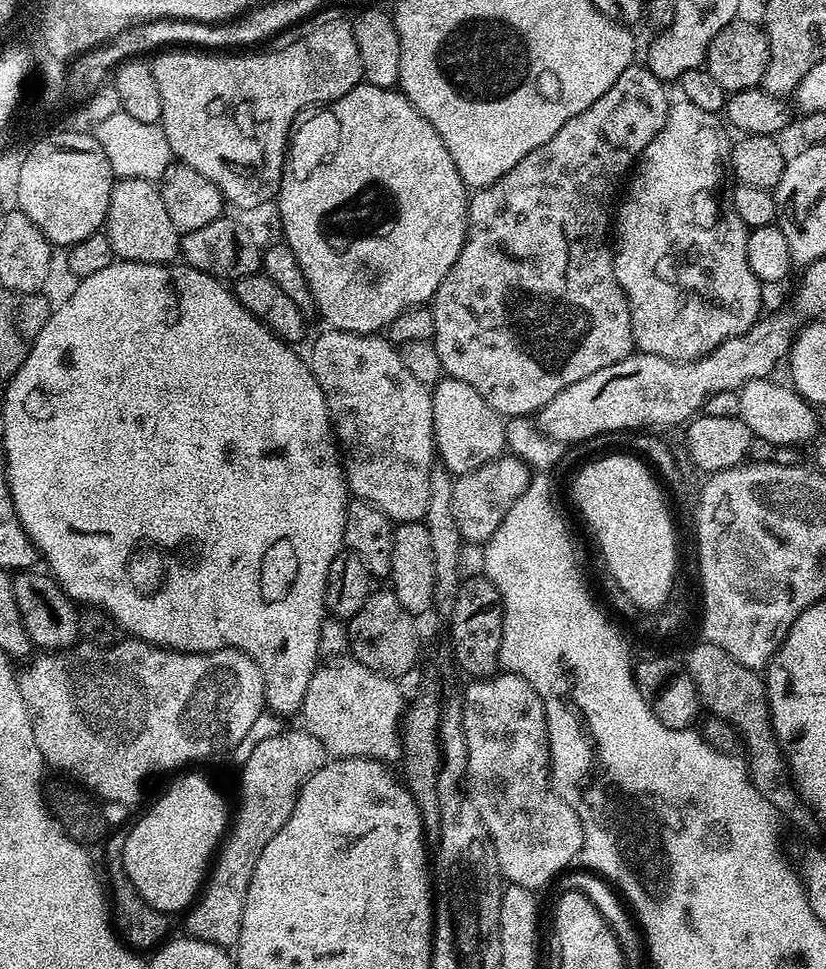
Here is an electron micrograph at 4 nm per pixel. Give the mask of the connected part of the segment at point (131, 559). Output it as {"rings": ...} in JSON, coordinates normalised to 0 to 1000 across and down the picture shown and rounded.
{"rings":[[[140,268],[140,269],[139,269],[139,270],[137,270],[137,271],[136,271],[136,272],[134,272],[134,273],[133,273],[133,275],[128,275],[128,276],[126,276],[126,278],[125,278],[125,279],[119,279],[119,280],[116,280],[116,282],[115,282],[115,283],[109,283],[109,284],[108,284],[108,285],[103,285],[103,286],[100,286],[100,288],[98,288],[98,289],[97,289],[97,290],[96,290],[96,292],[93,292],[93,293],[97,293],[97,294],[94,294],[94,295],[93,295],[93,297],[92,297],[92,298],[90,298],[90,299],[88,299],[88,301],[87,301],[87,302],[85,302],[85,303],[84,303],[84,305],[82,305],[82,307],[80,307],[80,308],[79,308],[79,310],[77,310],[77,311],[75,311],[75,312],[74,312],[74,314],[73,314],[73,315],[70,315],[70,316],[69,316],[69,318],[68,318],[68,315],[67,315],[67,317],[64,317],[64,318],[63,318],[63,319],[62,319],[62,321],[59,321],[59,323],[58,323],[58,331],[57,331],[57,332],[56,332],[56,336],[51,336],[51,345],[46,345],[46,349],[41,349],[41,357],[40,357],[40,358],[39,358],[39,360],[38,360],[38,361],[36,361],[36,365],[35,365],[35,366],[34,366],[34,368],[33,368],[33,369],[31,369],[31,374],[27,374],[27,378],[22,378],[22,382],[21,382],[21,383],[19,383],[19,385],[18,385],[18,386],[16,386],[16,388],[13,388],[13,390],[12,390],[12,391],[11,391],[11,392],[10,392],[10,393],[8,393],[8,396],[10,396],[10,401],[7,401],[7,402],[6,402],[6,405],[5,405],[5,466],[2,466],[2,473],[4,473],[4,475],[5,475],[5,476],[6,476],[6,477],[8,477],[8,478],[10,478],[10,501],[11,501],[11,502],[12,502],[12,510],[13,510],[13,511],[15,511],[15,517],[16,517],[16,518],[17,518],[17,526],[18,526],[18,527],[19,527],[19,529],[21,529],[21,530],[22,530],[22,535],[23,535],[23,536],[24,536],[24,538],[25,538],[25,539],[27,539],[27,543],[28,543],[28,544],[29,544],[29,546],[30,546],[30,547],[31,547],[31,551],[33,551],[33,552],[34,552],[34,554],[35,554],[35,555],[38,555],[38,556],[39,556],[39,558],[40,558],[40,559],[41,559],[41,563],[42,563],[42,564],[44,564],[44,568],[45,568],[45,571],[47,571],[47,573],[48,573],[48,574],[50,574],[50,575],[51,575],[51,578],[52,578],[52,581],[53,581],[53,578],[54,578],[54,580],[56,580],[56,581],[58,581],[58,583],[56,583],[56,586],[57,586],[57,589],[58,589],[58,590],[59,590],[59,591],[61,591],[61,593],[63,593],[63,594],[64,594],[64,596],[67,596],[67,598],[68,598],[68,600],[70,600],[70,602],[71,602],[71,603],[73,603],[73,604],[74,604],[74,605],[75,605],[75,609],[76,609],[76,610],[77,610],[77,612],[80,612],[80,613],[81,613],[81,615],[82,615],[82,616],[84,616],[84,617],[85,617],[85,618],[86,618],[86,619],[90,619],[90,620],[92,620],[92,622],[93,622],[93,624],[97,624],[97,625],[105,625],[105,626],[107,626],[107,627],[108,627],[108,628],[121,628],[121,630],[122,630],[122,631],[125,631],[125,632],[126,632],[126,633],[127,633],[127,634],[128,634],[128,635],[131,635],[131,636],[132,636],[132,638],[134,638],[134,639],[136,639],[136,640],[137,640],[137,642],[138,642],[138,643],[140,643],[140,644],[144,644],[144,645],[145,645],[145,647],[146,647],[146,648],[148,648],[148,649],[149,649],[149,651],[150,651],[150,652],[151,652],[151,653],[154,653],[154,655],[155,655],[155,656],[156,656],[156,657],[160,657],[160,658],[163,658],[163,659],[167,659],[167,660],[176,660],[176,662],[177,662],[177,664],[178,664],[178,665],[185,665],[185,666],[186,666],[186,667],[191,667],[191,668],[192,668],[192,669],[208,669],[208,670],[211,670],[211,671],[212,671],[212,672],[213,672],[213,673],[258,673],[258,672],[259,672],[259,671],[269,671],[269,670],[270,670],[270,669],[287,669],[287,670],[288,670],[288,671],[293,671],[293,672],[294,672],[294,673],[297,673],[297,674],[298,674],[298,675],[299,675],[299,676],[300,676],[300,677],[301,677],[301,678],[303,678],[303,680],[305,680],[305,681],[306,681],[306,683],[309,683],[309,684],[310,684],[310,686],[311,686],[311,687],[312,687],[312,691],[317,691],[317,704],[318,704],[318,705],[320,705],[320,725],[321,725],[321,728],[322,728],[322,731],[323,731],[323,734],[327,734],[327,735],[332,735],[332,736],[334,736],[334,738],[335,738],[335,739],[338,739],[338,740],[340,740],[340,741],[347,741],[347,739],[354,739],[354,738],[356,738],[356,737],[357,737],[357,735],[358,735],[358,738],[360,738],[360,736],[362,736],[362,735],[363,735],[363,734],[364,734],[364,732],[367,732],[367,730],[368,730],[368,721],[369,721],[369,720],[370,720],[370,712],[372,712],[372,711],[373,711],[373,709],[374,709],[374,708],[375,708],[375,700],[377,700],[377,699],[378,699],[378,697],[380,697],[380,695],[381,695],[381,693],[383,693],[383,690],[384,690],[384,688],[385,688],[385,682],[386,682],[386,681],[387,681],[387,680],[389,680],[389,677],[390,677],[390,674],[389,674],[389,672],[387,672],[387,655],[389,655],[389,654],[390,654],[390,646],[391,646],[391,645],[392,645],[392,642],[393,642],[393,639],[395,639],[395,628],[393,628],[393,625],[392,625],[392,618],[393,618],[393,617],[395,617],[395,601],[396,601],[396,600],[397,600],[397,593],[398,593],[398,592],[400,592],[400,580],[404,580],[404,576],[406,576],[406,575],[407,575],[407,573],[409,573],[409,571],[410,571],[410,570],[413,570],[413,569],[414,569],[414,567],[415,567],[415,566],[416,566],[416,564],[418,564],[418,560],[416,560],[416,540],[418,540],[418,539],[419,539],[419,526],[420,526],[420,525],[421,525],[421,522],[423,522],[423,519],[424,519],[424,509],[423,509],[423,506],[421,506],[421,497],[420,497],[420,495],[418,495],[418,494],[416,494],[416,481],[415,481],[415,478],[414,478],[414,467],[413,467],[413,465],[412,465],[412,463],[410,463],[410,461],[409,461],[409,459],[408,459],[408,457],[407,457],[407,452],[406,452],[406,449],[404,449],[404,447],[403,447],[403,444],[402,444],[402,432],[401,432],[401,431],[400,431],[400,427],[398,427],[398,426],[397,426],[397,420],[396,420],[396,419],[395,419],[395,411],[393,411],[393,410],[392,410],[392,408],[391,408],[391,407],[390,407],[390,398],[385,398],[385,394],[384,394],[384,393],[383,393],[383,391],[381,391],[381,390],[380,390],[380,386],[379,386],[379,385],[378,385],[378,381],[377,381],[377,380],[374,380],[374,378],[373,378],[373,374],[372,374],[372,370],[369,370],[369,368],[368,368],[368,367],[367,367],[367,366],[364,366],[364,364],[363,364],[363,367],[362,367],[362,365],[361,365],[361,364],[358,364],[358,363],[357,363],[357,361],[356,361],[356,360],[354,360],[354,359],[357,359],[357,358],[355,358],[355,356],[354,356],[354,355],[352,355],[352,354],[350,354],[350,352],[347,352],[347,351],[341,351],[341,350],[339,350],[339,348],[337,348],[337,347],[331,347],[331,345],[329,345],[329,343],[328,343],[328,341],[327,341],[327,340],[326,340],[326,338],[323,338],[323,336],[321,336],[321,334],[318,334],[318,332],[317,332],[317,331],[316,331],[316,330],[315,330],[315,329],[314,329],[314,328],[312,328],[312,327],[311,327],[311,326],[309,326],[309,325],[308,325],[308,324],[303,324],[303,320],[298,320],[298,316],[293,316],[293,312],[288,312],[288,308],[287,308],[287,307],[286,307],[286,302],[285,302],[285,300],[282,300],[282,298],[281,298],[281,297],[280,297],[280,296],[277,296],[277,294],[276,294],[276,293],[275,293],[275,292],[272,292],[272,290],[270,290],[270,289],[264,289],[264,288],[262,288],[262,286],[260,286],[260,285],[255,285],[255,284],[254,284],[254,283],[249,283],[249,282],[248,282],[248,281],[242,281],[242,280],[241,280],[241,279],[240,279],[240,278],[237,278],[237,277],[229,277],[229,276],[226,276],[226,275],[224,275],[224,273],[223,273],[223,272],[222,272],[222,271],[218,271],[218,270],[209,270],[209,271],[206,271],[206,272],[173,272],[173,271],[172,271],[172,270],[157,270],[157,269],[156,269],[156,268]]]}

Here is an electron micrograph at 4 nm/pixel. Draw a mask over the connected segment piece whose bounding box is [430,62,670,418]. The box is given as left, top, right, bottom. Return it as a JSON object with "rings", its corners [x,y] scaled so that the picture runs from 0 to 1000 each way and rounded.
{"rings":[[[766,64],[753,76],[748,76],[748,85],[719,105],[719,109],[709,109],[705,118],[690,122],[666,147],[651,151],[651,155],[642,155],[617,180],[608,180],[603,188],[593,192],[573,197],[567,207],[567,240],[562,247],[559,258],[554,262],[554,270],[545,275],[545,283],[535,287],[535,295],[523,304],[521,317],[525,328],[525,345],[522,354],[528,356],[530,369],[535,369],[539,385],[546,391],[564,394],[564,398],[574,398],[579,407],[604,429],[619,431],[621,429],[643,430],[653,425],[671,407],[685,402],[685,398],[695,398],[695,394],[705,394],[705,390],[714,390],[724,382],[734,378],[743,378],[743,374],[757,372],[768,362],[765,350],[765,329],[763,316],[748,287],[743,283],[742,253],[738,251],[738,232],[743,227],[743,207],[747,205],[746,193],[762,181],[763,174],[774,166],[775,161],[787,151],[792,138],[801,134],[809,121],[811,102],[805,84],[798,83],[778,65]]]}

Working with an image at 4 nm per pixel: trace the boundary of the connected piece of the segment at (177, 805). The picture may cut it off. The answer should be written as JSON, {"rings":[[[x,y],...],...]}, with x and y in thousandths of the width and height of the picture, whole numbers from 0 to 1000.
{"rings":[[[237,795],[229,797],[232,797],[229,801],[214,800],[212,802],[214,805],[176,836],[174,843],[160,856],[154,856],[153,873],[148,877],[148,890],[153,894],[153,902],[157,902],[157,910],[162,910],[162,918],[167,918],[167,923],[172,923],[172,927],[177,927],[177,931],[182,931],[182,935],[186,935],[186,939],[200,943],[209,943],[208,941],[218,940],[222,942],[238,928],[240,922],[243,920],[245,913],[249,908],[249,897],[253,895],[254,889],[258,886],[259,880],[263,878],[264,872],[268,870],[269,864],[272,862],[274,856],[278,850],[278,834],[276,838],[275,832],[271,831],[270,819],[249,802],[241,801]]]}

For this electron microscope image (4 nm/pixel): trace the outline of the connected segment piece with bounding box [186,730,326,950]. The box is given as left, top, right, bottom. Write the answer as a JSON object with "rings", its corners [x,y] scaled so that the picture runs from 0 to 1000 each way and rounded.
{"rings":[[[341,753],[332,757],[332,762],[322,762],[322,766],[316,766],[303,777],[303,782],[289,789],[291,835],[287,838],[285,835],[283,845],[260,880],[245,924],[226,942],[226,965],[263,974],[272,980],[288,972],[298,918],[303,918],[303,906],[308,902],[308,894],[312,894],[317,876],[332,861],[337,861],[337,857],[341,857],[341,852],[346,852],[346,844],[351,844],[366,811],[395,786],[390,766],[372,753],[362,754]]]}

